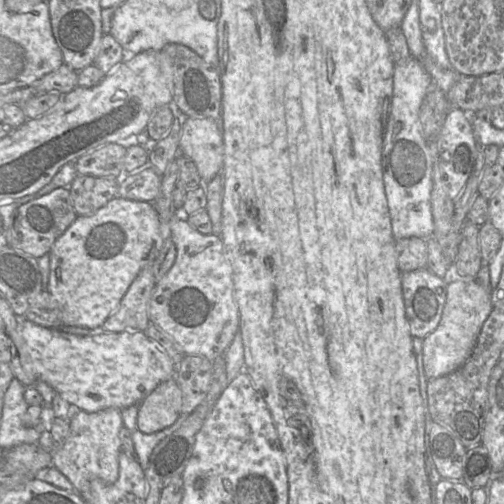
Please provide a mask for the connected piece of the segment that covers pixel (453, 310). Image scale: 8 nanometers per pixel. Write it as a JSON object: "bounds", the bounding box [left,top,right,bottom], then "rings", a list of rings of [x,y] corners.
{"bounds":[422,278,492,379],"rings":[[[476,278],[456,279],[447,284],[446,300],[439,324],[423,338],[422,359],[427,379],[447,375],[465,364],[492,309],[490,291],[481,286]]]}

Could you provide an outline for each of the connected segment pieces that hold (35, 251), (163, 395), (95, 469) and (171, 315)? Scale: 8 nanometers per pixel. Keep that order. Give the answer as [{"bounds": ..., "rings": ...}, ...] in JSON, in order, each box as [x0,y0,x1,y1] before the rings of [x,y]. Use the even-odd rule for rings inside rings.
[{"bounds":[8,187,77,258],"rings":[[[59,187],[40,198],[18,206],[8,235],[8,245],[40,258],[49,253],[55,241],[75,221],[77,213],[72,205],[69,187]]]},{"bounds":[138,378,182,434],"rings":[[[175,378],[160,383],[139,404],[138,430],[152,434],[171,426],[181,415],[181,408],[182,392]]]},{"bounds":[38,408,124,493],"rings":[[[110,408],[93,413],[79,410],[69,421],[69,435],[59,450],[54,451],[50,431],[42,432],[38,440],[39,446],[52,454],[52,466],[73,484],[77,493],[87,491],[94,478],[114,483],[119,476],[119,454],[122,451],[120,430],[124,424],[121,410]]]},{"bounds":[149,215,239,361],"rings":[[[176,215],[168,221],[168,225],[170,237],[176,246],[176,258],[152,292],[149,319],[185,355],[204,356],[213,361],[224,356],[239,330],[232,267],[220,235],[201,234],[187,220]]]}]

